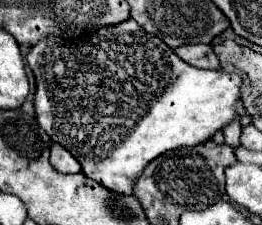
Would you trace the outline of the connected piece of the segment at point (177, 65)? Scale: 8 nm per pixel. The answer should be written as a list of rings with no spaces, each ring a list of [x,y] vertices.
[[[133,19],[121,21],[117,25],[109,25],[109,27],[101,27],[97,31],[91,31],[87,35],[81,35],[77,39],[61,39],[61,37],[45,37],[41,39],[37,45],[31,47],[29,55],[27,55],[27,63],[35,75],[35,117],[37,123],[45,129],[45,133],[49,133],[49,137],[63,145],[79,163],[81,163],[81,171],[97,181],[99,185],[103,185],[105,189],[113,191],[113,193],[125,193],[125,195],[133,195],[133,181],[137,175],[143,173],[145,165],[149,165],[155,157],[159,157],[165,151],[177,149],[177,147],[193,147],[199,145],[207,139],[213,137],[215,131],[223,129],[229,121],[233,121],[235,117],[235,103],[241,97],[241,77],[237,77],[237,73],[225,73],[225,71],[207,71],[207,69],[197,69],[187,65],[183,59],[179,59],[171,47],[167,47],[159,37],[145,33]]]

